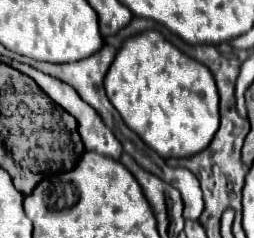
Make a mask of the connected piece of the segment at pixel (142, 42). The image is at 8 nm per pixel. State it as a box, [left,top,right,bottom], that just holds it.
[104,31,218,159]

